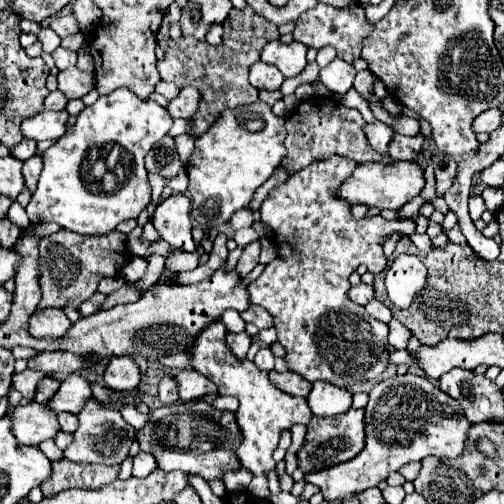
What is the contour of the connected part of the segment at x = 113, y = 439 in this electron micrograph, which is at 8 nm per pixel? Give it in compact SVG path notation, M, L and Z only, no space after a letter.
M90 401L80 413L80 427L74 431L74 441L64 449L64 457L74 463L104 463L104 465L120 465L130 451L130 445L136 439L136 429L124 421L120 411L106 409L98 401Z

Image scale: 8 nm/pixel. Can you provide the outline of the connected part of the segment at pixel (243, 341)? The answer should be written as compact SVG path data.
M228 333L226 345L238 359L246 359L246 353L250 349L250 337L246 333Z

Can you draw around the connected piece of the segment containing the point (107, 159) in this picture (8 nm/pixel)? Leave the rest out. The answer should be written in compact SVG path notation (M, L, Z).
M120 87L110 95L98 97L98 101L90 107L84 107L76 117L76 123L68 129L60 141L48 147L42 153L44 169L38 181L36 195L32 195L26 213L32 223L38 221L54 221L64 229L70 229L82 237L106 235L118 227L118 223L138 217L138 213L150 203L150 183L148 171L144 167L146 153L158 143L172 127L174 119L168 109L150 101L132 95L128 89Z

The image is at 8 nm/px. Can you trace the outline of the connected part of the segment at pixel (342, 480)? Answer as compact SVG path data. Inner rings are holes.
M414 373L384 379L374 385L366 405L364 423L366 445L352 461L306 475L306 481L318 485L328 503L350 501L358 493L378 487L380 481L386 481L388 473L398 471L410 461L422 461L428 455L458 457L468 433L468 421L460 405L456 405L456 401L452 401L452 397L448 397L444 391L436 389L428 377Z

